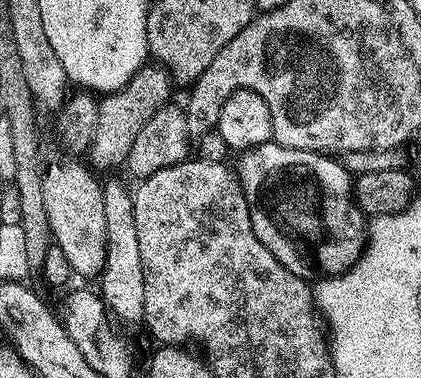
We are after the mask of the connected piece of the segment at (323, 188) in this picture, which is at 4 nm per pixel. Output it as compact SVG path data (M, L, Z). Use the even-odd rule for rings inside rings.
M270 141L268 143L260 143L257 147L251 147L247 151L240 152L238 163L235 163L235 174L237 180L241 183L243 193L247 197L247 205L251 213L251 225L255 229L255 237L259 237L259 241L263 241L263 245L267 245L267 249L271 249L271 253L275 253L275 257L287 269L291 269L291 273L295 273L300 279L306 281L316 280L318 277L326 275L338 275L353 265L361 251L364 250L364 244L367 238L367 219L360 208L354 202L354 196L351 194L351 175L345 172L345 167L341 163L336 163L332 159L332 154L322 153L320 151L304 151L303 149L291 149L284 147L280 141Z

